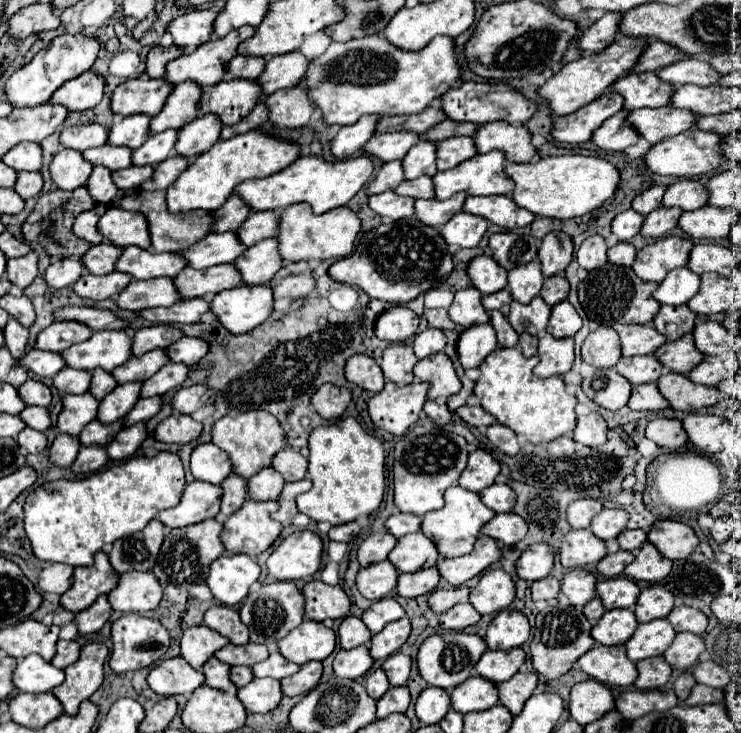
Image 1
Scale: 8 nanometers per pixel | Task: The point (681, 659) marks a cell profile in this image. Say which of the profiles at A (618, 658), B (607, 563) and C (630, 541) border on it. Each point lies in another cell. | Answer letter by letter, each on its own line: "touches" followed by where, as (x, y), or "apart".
A: apart
B: apart
C: apart

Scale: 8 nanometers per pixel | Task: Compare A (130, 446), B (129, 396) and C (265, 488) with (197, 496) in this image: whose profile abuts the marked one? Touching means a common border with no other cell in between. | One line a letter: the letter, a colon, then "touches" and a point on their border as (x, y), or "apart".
A: apart
B: apart
C: apart

